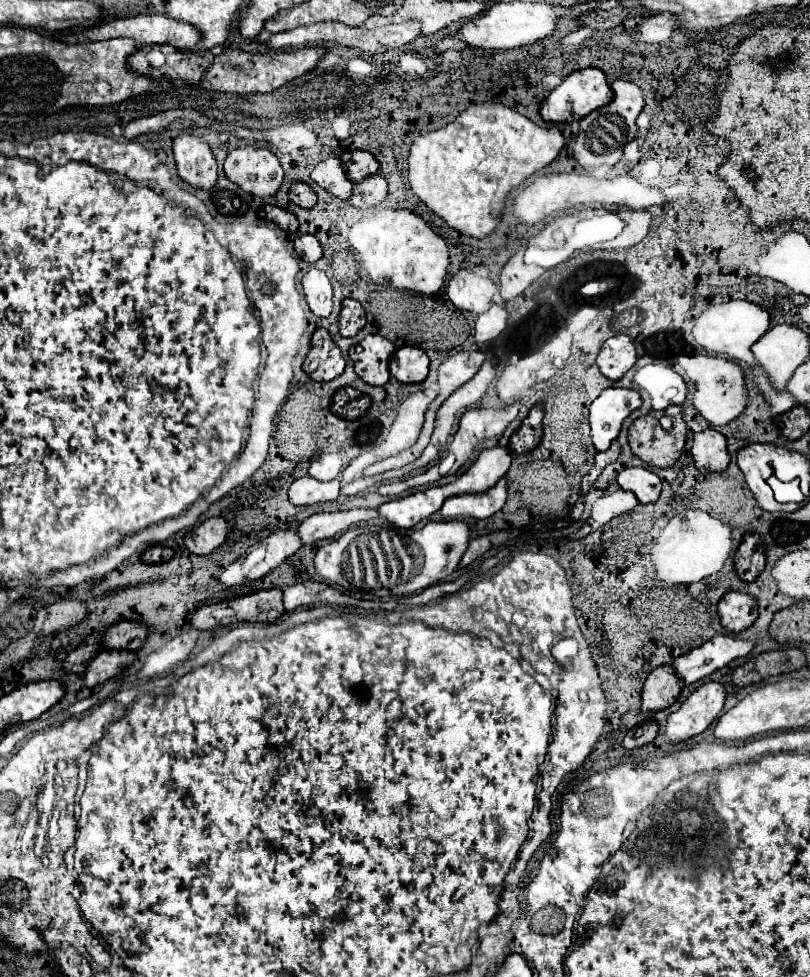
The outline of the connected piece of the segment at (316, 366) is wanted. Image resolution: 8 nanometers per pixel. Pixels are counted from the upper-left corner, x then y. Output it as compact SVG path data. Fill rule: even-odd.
M316 329L316 333L312 335L310 351L302 369L312 381L330 381L344 371L340 349L326 329Z

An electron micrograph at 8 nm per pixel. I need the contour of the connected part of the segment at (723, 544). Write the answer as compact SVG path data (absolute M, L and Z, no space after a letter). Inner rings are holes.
M688 509L678 513L662 529L660 539L652 549L658 579L668 581L672 585L680 585L680 583L696 583L712 573L718 573L732 549L730 535L732 535L732 527L706 511Z

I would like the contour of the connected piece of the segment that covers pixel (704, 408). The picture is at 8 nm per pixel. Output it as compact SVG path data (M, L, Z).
M684 355L678 359L678 363L684 367L690 381L696 385L694 407L706 421L710 421L712 425L728 425L730 421L734 421L746 411L748 387L746 387L744 371L738 363L712 355Z

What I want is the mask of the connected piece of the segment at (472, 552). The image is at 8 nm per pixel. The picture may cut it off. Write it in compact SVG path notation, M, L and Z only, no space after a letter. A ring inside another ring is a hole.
M482 535L482 537L478 537L478 539L472 539L468 551L464 553L464 557L462 557L462 561L460 561L460 567L470 565L474 559L478 559L480 555L484 555L490 547L492 547L492 543L490 543L488 535Z

